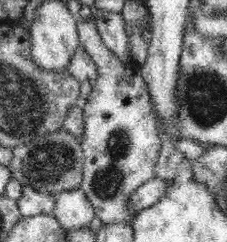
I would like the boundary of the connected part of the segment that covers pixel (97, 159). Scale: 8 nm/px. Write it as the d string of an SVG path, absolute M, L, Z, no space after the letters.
M80 17L77 19L79 44L92 56L98 66L98 79L93 84L93 90L85 101L83 115L85 118L85 132L81 144L85 162L83 167L83 180L81 189L85 192L88 201L93 205L95 216L103 221L103 225L112 223L125 223L133 225L135 215L132 210L130 195L144 185L152 176L162 147L162 138L159 131L158 116L153 113L150 94L146 91L144 81L127 83L126 65L114 53L108 50L100 33L97 31L95 19Z

